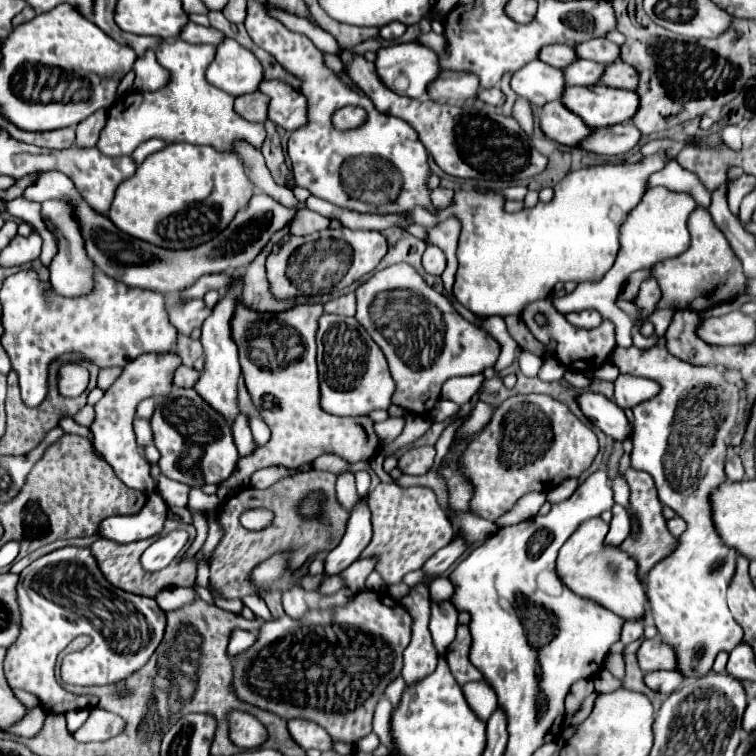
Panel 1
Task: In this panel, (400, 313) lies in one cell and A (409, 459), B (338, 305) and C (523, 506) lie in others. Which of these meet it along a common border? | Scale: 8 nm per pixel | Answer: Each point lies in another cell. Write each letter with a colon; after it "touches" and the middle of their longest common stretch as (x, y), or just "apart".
A: apart
B: touches (356, 301)
C: apart

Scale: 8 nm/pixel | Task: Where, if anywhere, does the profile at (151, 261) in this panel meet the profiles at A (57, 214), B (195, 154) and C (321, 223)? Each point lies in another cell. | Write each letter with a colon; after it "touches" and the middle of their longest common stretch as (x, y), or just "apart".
A: touches (79, 225)
B: touches (175, 248)
C: touches (294, 217)

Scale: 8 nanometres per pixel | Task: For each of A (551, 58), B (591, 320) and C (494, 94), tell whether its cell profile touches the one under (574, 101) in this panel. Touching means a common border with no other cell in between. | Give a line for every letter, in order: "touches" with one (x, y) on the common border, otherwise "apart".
A: apart
B: apart
C: apart

